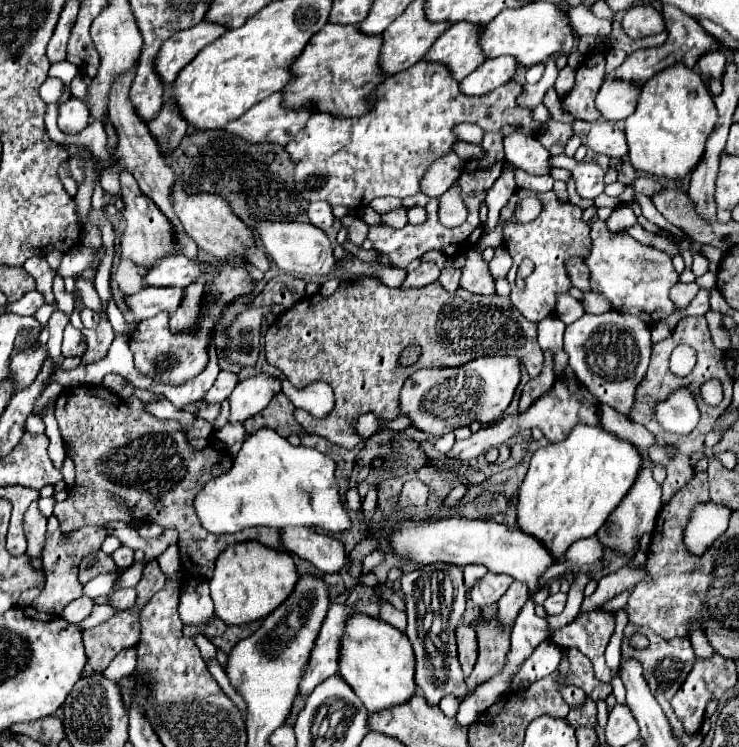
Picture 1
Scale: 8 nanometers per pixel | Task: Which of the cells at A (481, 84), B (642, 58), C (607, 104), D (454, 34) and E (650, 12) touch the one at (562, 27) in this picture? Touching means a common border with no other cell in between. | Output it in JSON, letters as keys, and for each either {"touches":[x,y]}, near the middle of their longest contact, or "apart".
{"A":{"touches":[506,56]},"B":"apart","C":"apart","D":{"touches":[480,45]},"E":"apart"}

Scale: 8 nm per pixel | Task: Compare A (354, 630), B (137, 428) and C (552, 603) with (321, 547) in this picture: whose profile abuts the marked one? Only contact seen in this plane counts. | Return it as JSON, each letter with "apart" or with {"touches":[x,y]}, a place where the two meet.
{"A":"apart","B":{"touches":[281,539]},"C":"apart"}

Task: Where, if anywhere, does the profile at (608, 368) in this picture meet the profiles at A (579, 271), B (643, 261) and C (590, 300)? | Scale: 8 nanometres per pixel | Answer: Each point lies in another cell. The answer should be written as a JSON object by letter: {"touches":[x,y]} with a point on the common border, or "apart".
{"A":"apart","B":{"touches":[633,314]},"C":{"touches":[598,313]}}

